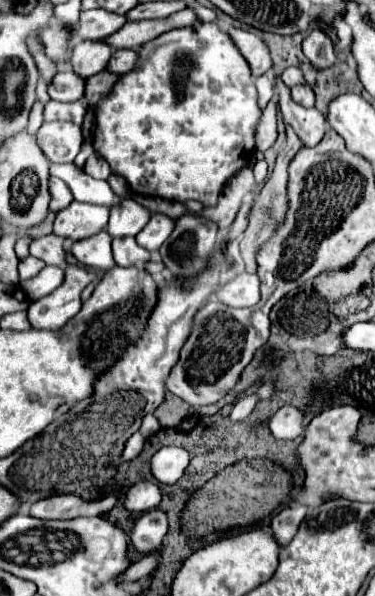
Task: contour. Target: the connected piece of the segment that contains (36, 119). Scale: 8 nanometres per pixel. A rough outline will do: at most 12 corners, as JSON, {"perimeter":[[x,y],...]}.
{"perimeter":[[36,100],[30,116],[28,130],[36,134],[42,124],[44,104]]}

